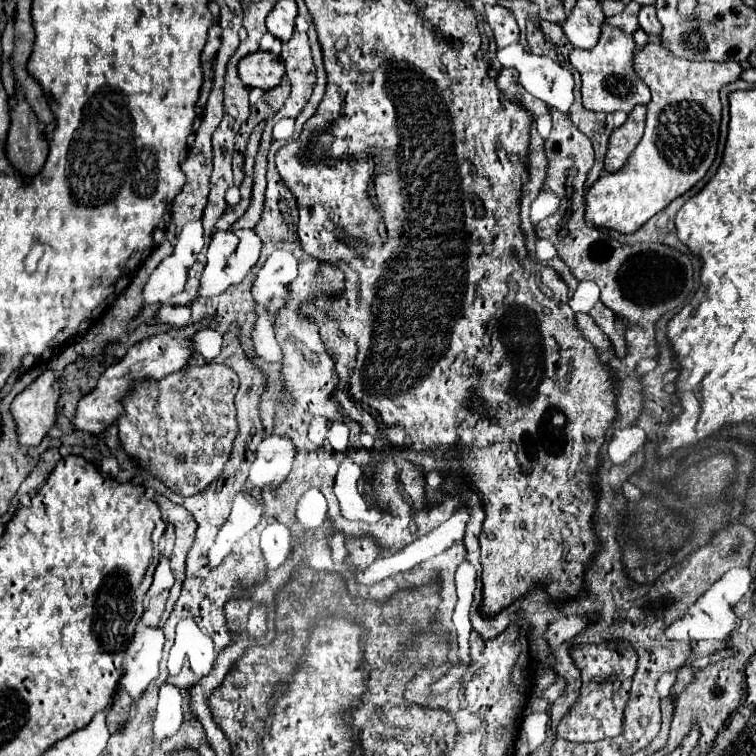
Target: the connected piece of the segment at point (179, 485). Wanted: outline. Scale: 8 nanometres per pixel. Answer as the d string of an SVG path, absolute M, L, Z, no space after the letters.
M205 363L187 365L185 369L171 373L161 381L141 381L135 383L131 393L123 399L125 415L117 421L119 443L123 451L133 457L143 471L159 479L165 487L181 497L199 493L199 487L209 487L223 471L229 461L233 441L237 437L237 411L233 397L239 389L239 377L227 365Z

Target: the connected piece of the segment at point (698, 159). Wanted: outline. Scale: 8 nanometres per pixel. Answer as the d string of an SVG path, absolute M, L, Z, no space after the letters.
M659 41L635 51L633 69L651 91L645 133L627 163L617 173L601 175L585 193L585 221L619 233L637 231L707 173L715 161L719 141L719 89L739 79L743 71L735 61L693 63L671 57Z

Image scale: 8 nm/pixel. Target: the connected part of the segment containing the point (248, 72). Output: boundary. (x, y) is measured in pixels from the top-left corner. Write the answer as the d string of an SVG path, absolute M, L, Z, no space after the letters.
M255 51L251 55L245 55L237 65L239 79L249 89L263 89L269 91L277 87L285 75L285 65L279 61L275 53L269 51Z

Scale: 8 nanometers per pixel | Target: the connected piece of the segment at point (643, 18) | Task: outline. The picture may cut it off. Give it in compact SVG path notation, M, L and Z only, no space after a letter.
M643 5L639 11L639 25L647 35L659 35L659 19L655 17L655 5Z

